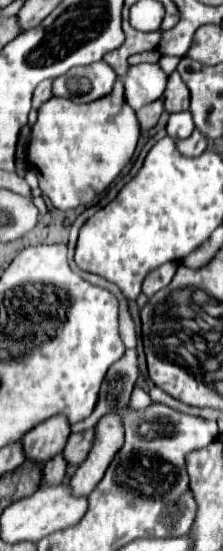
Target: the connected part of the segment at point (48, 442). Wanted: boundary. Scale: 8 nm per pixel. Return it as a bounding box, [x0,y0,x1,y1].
[23,415,69,463]

